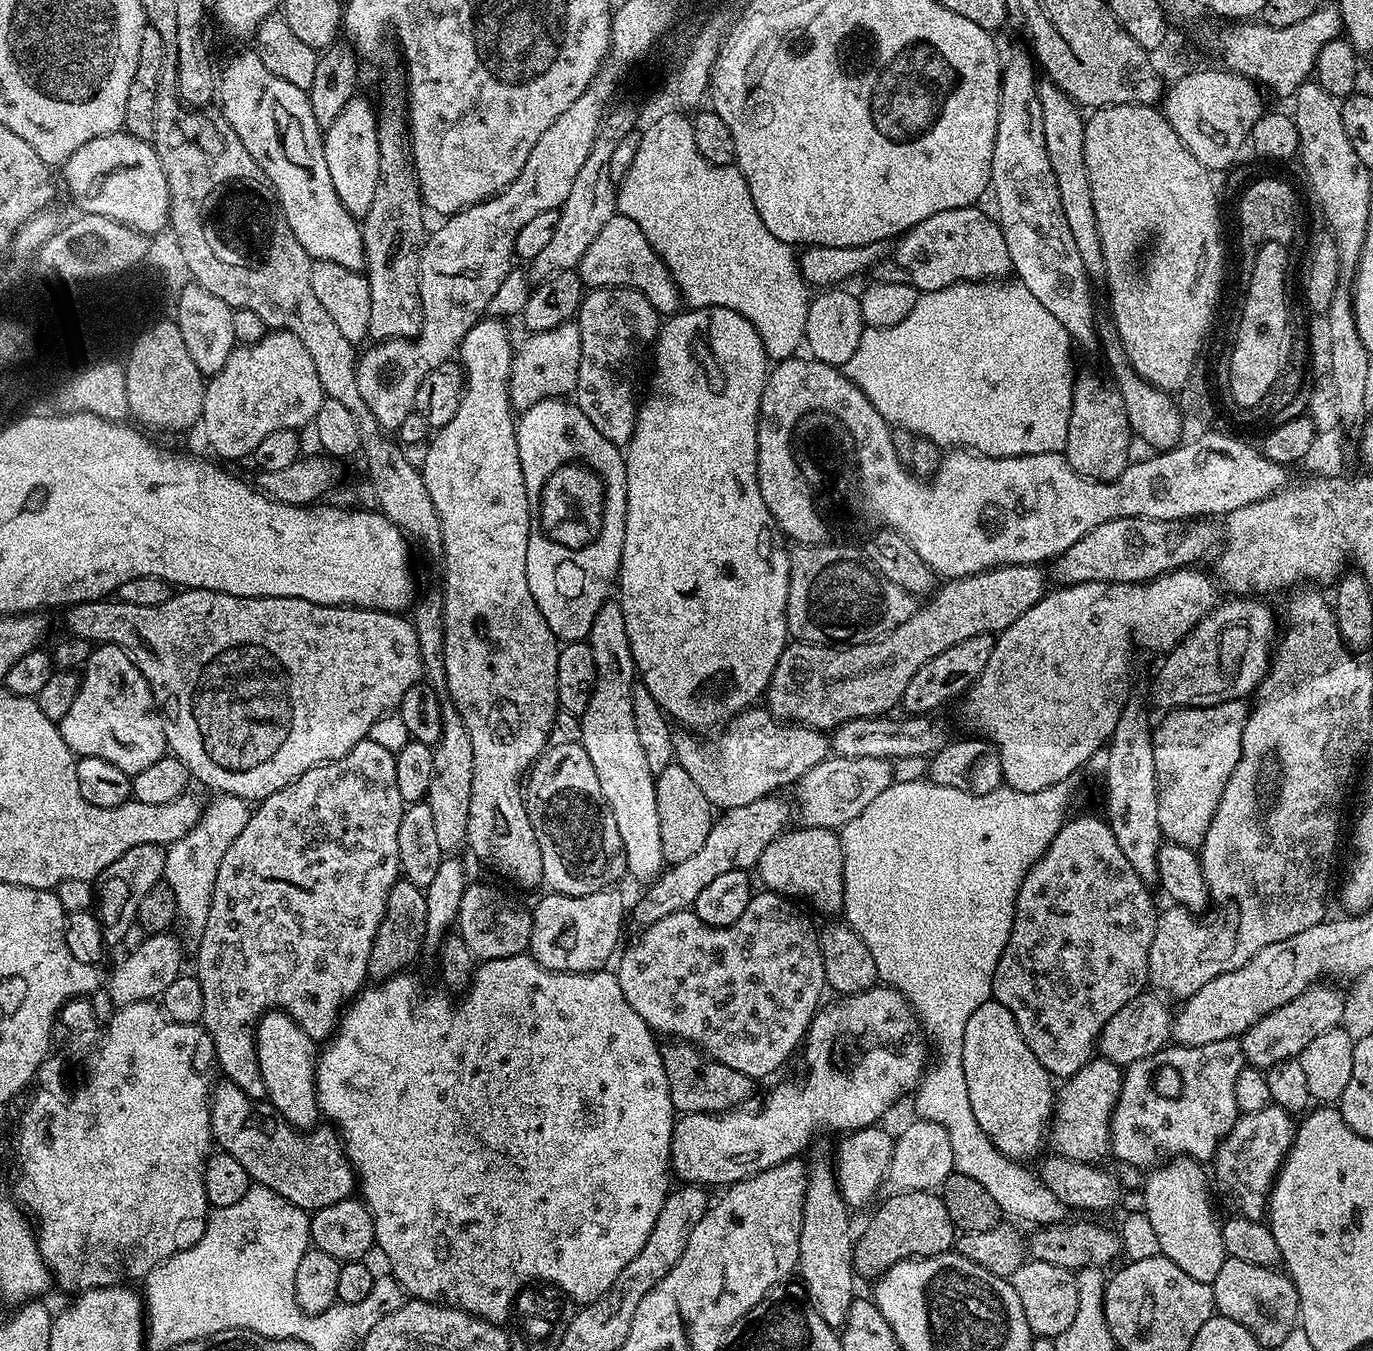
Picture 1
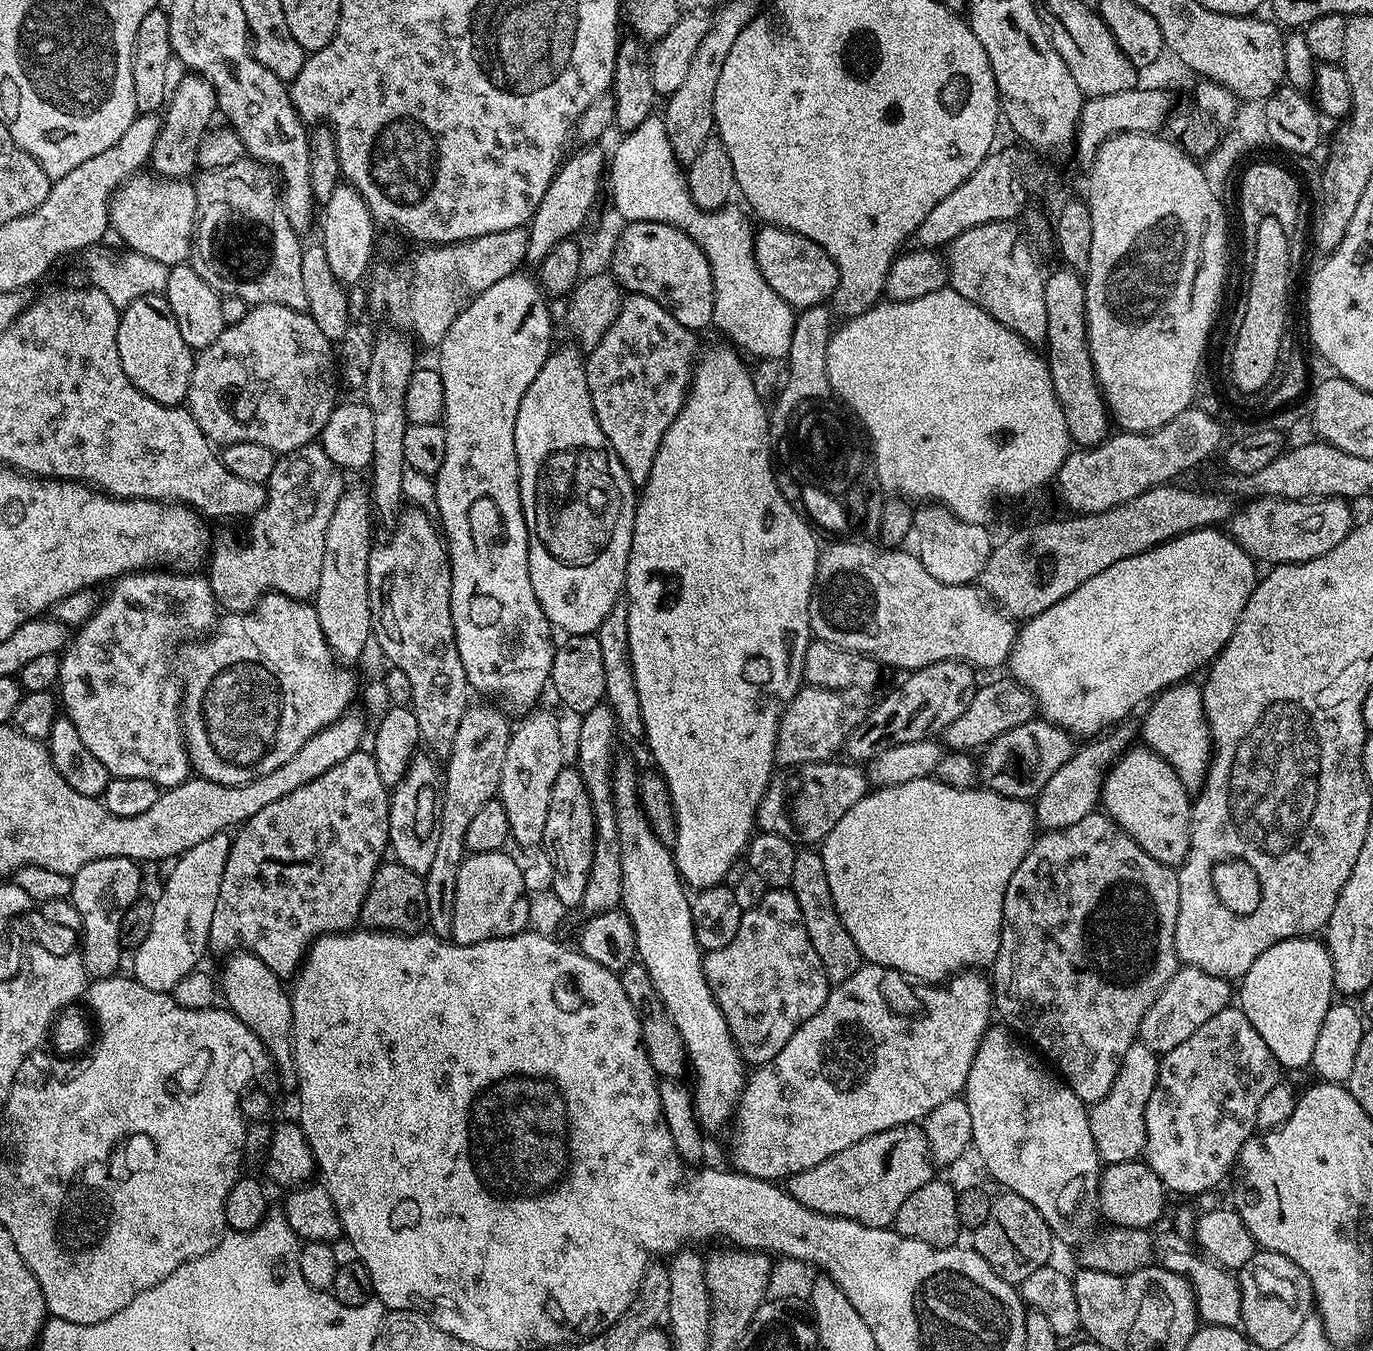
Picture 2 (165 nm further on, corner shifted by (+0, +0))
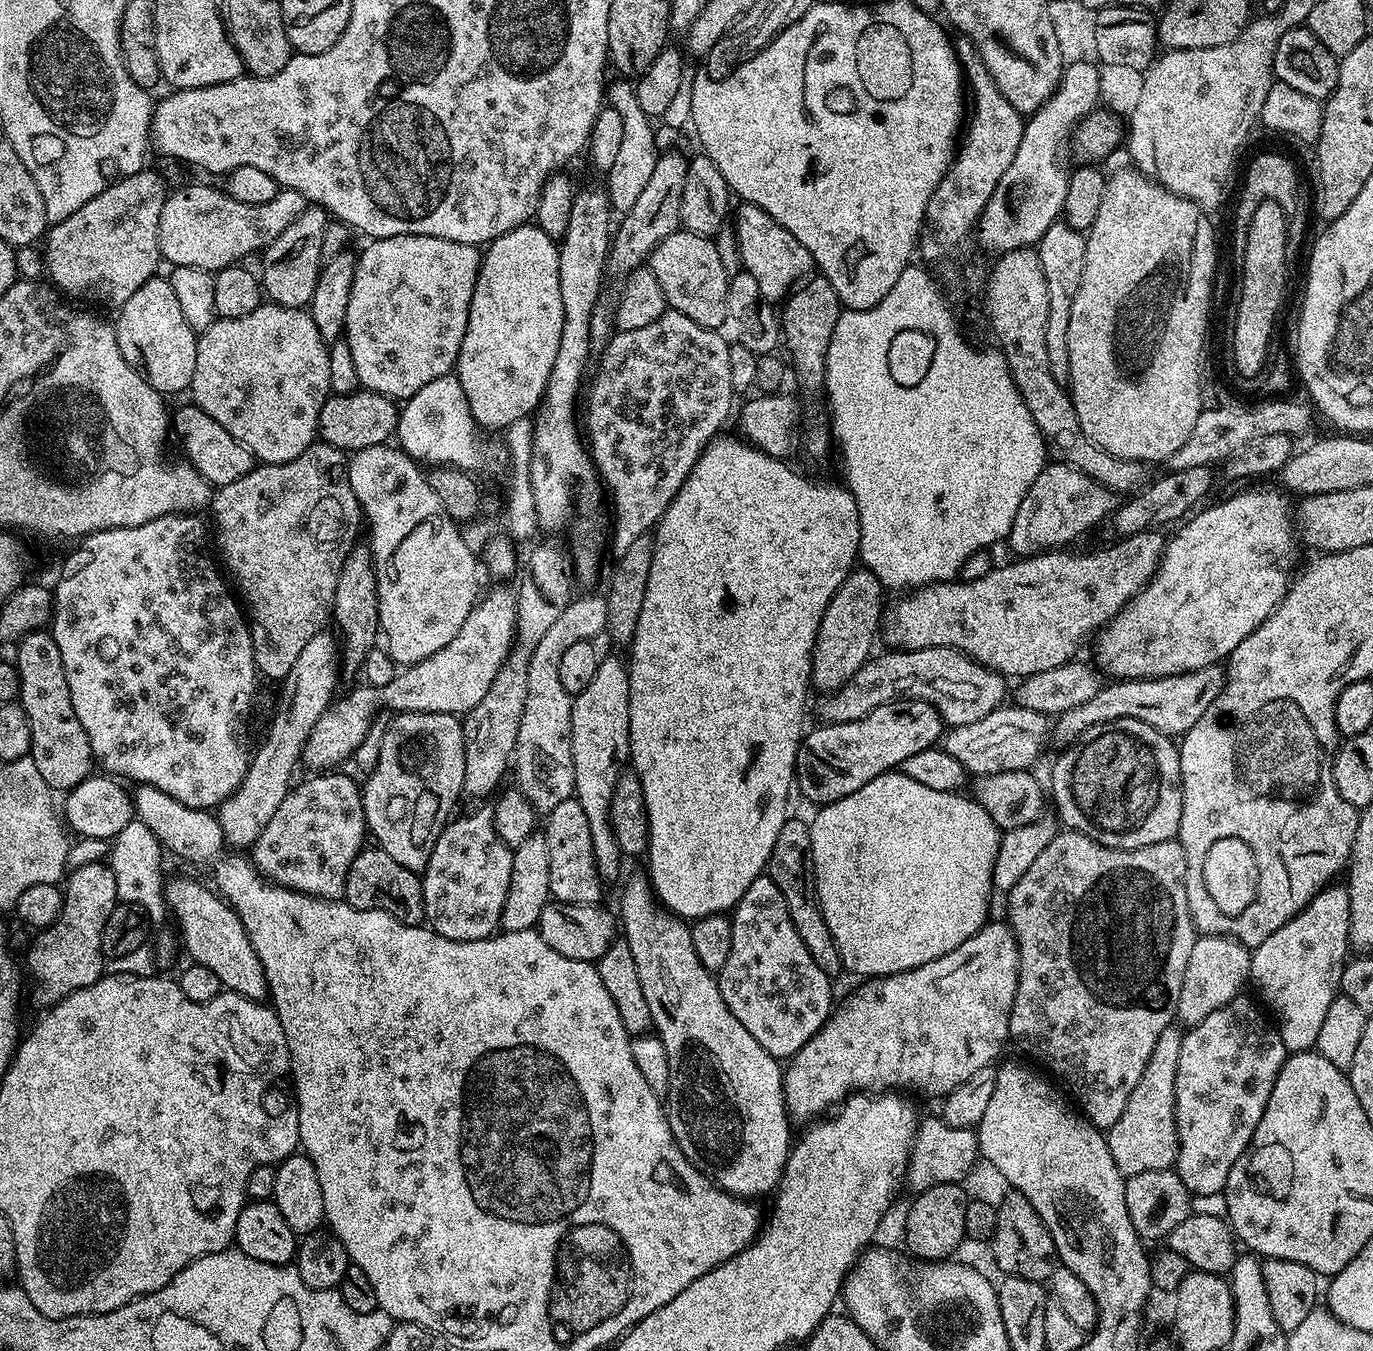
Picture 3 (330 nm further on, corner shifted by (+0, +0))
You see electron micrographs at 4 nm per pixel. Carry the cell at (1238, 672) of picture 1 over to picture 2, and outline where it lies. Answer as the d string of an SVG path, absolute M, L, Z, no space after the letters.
M1121 722L1111 730L1089 739L1085 746L1077 747L1070 762L1062 762L1061 768L1042 786L1039 796L1035 797L1036 823L1041 829L1065 828L1074 826L1074 822L1086 818L1086 814L1097 811L1100 804L1100 791L1104 785L1104 778L1108 769L1133 747L1138 736L1137 725L1132 722Z

